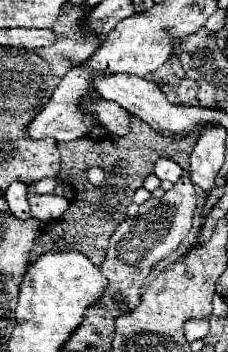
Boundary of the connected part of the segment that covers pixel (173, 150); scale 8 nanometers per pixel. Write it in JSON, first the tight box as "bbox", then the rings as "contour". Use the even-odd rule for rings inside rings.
{"bbox":[29,115,199,265],"contour":[[[131,115],[129,133],[123,137],[107,135],[105,141],[85,141],[85,137],[81,137],[75,141],[59,143],[59,153],[61,153],[59,179],[71,177],[71,183],[75,187],[75,199],[61,219],[47,223],[47,227],[41,231],[31,249],[29,261],[35,261],[41,253],[49,249],[65,249],[67,245],[67,249],[73,247],[85,253],[95,265],[101,265],[113,231],[127,217],[127,207],[133,203],[135,189],[139,189],[143,185],[143,179],[153,173],[153,165],[157,163],[157,159],[163,157],[173,159],[187,171],[191,151],[197,143],[197,135],[199,133],[195,129],[193,133],[181,139],[169,139],[153,131],[149,123],[145,123],[143,119]],[[91,167],[101,167],[105,171],[105,183],[101,187],[95,187],[87,181],[87,171]]]}

